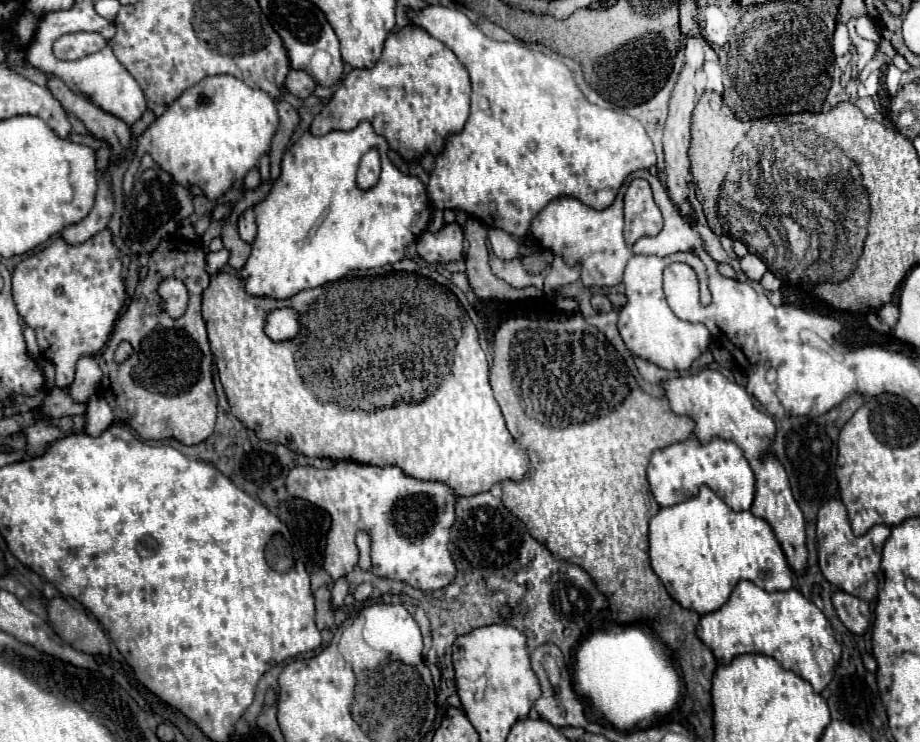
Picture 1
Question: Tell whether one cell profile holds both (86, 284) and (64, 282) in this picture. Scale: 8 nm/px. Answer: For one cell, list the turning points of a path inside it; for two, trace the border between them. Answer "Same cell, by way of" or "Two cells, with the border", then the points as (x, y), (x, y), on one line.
Same cell, by way of (75, 288)

